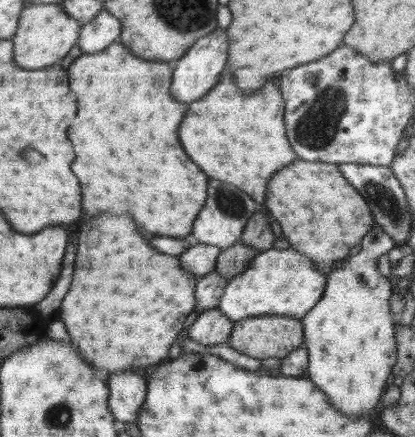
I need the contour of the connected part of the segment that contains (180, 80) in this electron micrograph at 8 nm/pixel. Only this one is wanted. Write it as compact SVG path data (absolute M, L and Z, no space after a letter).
M214 30L212 34L200 38L177 60L174 67L174 78L172 79L172 88L170 94L184 103L192 103L198 98L202 98L212 86L218 83L218 76L222 74L228 60L228 36L224 30Z

